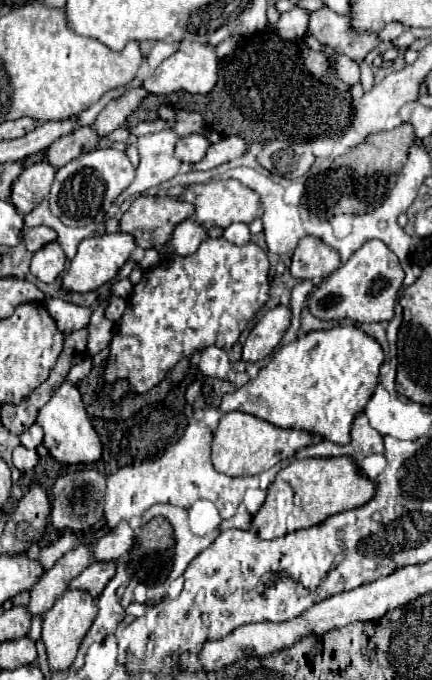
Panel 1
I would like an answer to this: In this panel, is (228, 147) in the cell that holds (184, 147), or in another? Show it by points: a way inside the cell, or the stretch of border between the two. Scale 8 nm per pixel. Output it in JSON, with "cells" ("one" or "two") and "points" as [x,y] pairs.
{"cells":"two","points":[[193,165],[204,160],[204,158],[206,157],[207,149],[210,148],[211,143]]}

